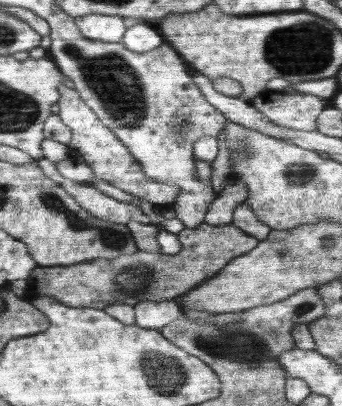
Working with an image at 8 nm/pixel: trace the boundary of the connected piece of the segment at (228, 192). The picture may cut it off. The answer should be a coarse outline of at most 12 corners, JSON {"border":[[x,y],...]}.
{"border":[[242,181],[227,183],[209,206],[204,222],[231,224],[233,210],[244,203]]}

